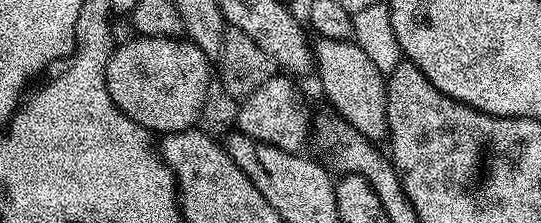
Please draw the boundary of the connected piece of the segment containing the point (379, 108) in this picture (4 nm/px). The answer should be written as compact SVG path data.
M315 38L312 43L316 76L322 82L322 91L334 106L333 114L368 140L385 140L386 129L386 80L380 69L372 65L368 53L351 40L332 41Z

